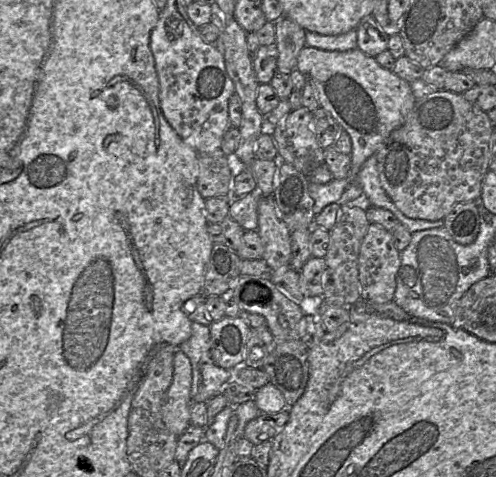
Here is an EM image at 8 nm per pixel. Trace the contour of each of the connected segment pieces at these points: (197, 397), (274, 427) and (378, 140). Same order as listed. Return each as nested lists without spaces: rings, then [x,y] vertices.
[[[192,322],[191,329],[190,338],[178,347],[191,362],[192,402],[208,403],[212,397],[222,393],[226,384],[234,378],[235,370],[224,369],[212,360],[209,326]]]
[[[287,408],[278,413],[260,413],[259,416],[247,423],[244,437],[253,445],[272,441],[283,430],[289,418],[290,413]]]
[[[306,45],[298,55],[296,70],[312,80],[320,107],[329,112],[351,138],[352,181],[337,203],[341,206],[348,202],[359,202],[363,199],[363,189],[355,180],[355,176],[389,135],[404,124],[412,111],[416,98],[410,83],[392,70],[383,68],[374,57],[365,54],[359,48],[341,52]]]

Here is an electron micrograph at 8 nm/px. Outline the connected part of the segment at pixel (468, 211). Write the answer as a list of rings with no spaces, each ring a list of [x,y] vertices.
[[[475,202],[454,205],[444,218],[444,227],[457,243],[473,243],[480,229],[480,217]]]

